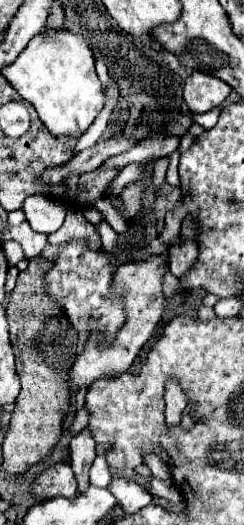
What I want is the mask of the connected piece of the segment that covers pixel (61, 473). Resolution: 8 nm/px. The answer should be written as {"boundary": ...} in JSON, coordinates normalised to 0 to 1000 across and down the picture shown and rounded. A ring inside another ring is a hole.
{"boundary":[[[234,882],[184,901],[168,901],[143,916],[143,943],[160,950],[217,950],[217,947],[275,947],[299,950],[316,943],[316,916],[299,897],[266,882]]]}

